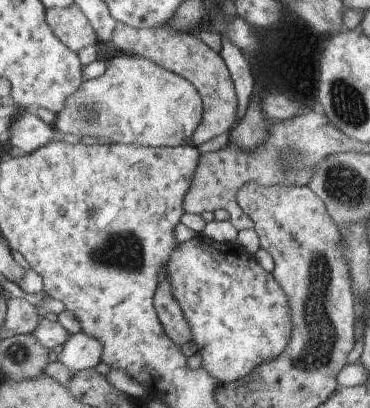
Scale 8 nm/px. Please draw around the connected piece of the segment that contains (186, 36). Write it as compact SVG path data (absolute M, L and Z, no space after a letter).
M117 23L113 33L113 44L125 54L144 56L145 59L153 59L153 63L161 67L169 67L171 71L177 71L177 75L185 75L193 85L197 85L197 91L201 91L201 97L205 99L205 119L201 127L197 129L197 135L193 145L198 146L207 143L213 137L219 137L226 131L231 134L237 127L231 128L237 119L237 93L235 83L231 79L231 71L227 69L223 57L217 51L213 51L205 41L197 39L189 32L177 31L173 27L140 29L125 23Z

